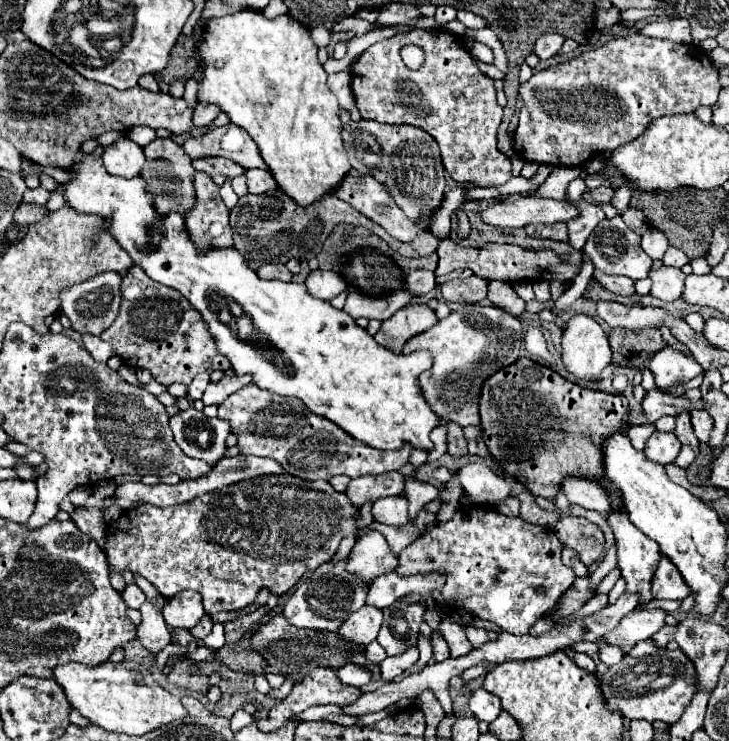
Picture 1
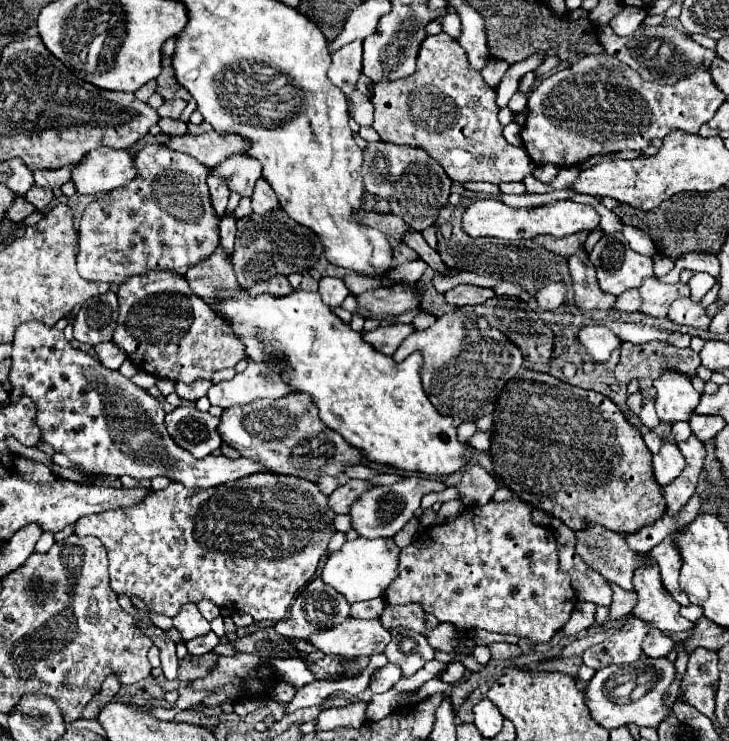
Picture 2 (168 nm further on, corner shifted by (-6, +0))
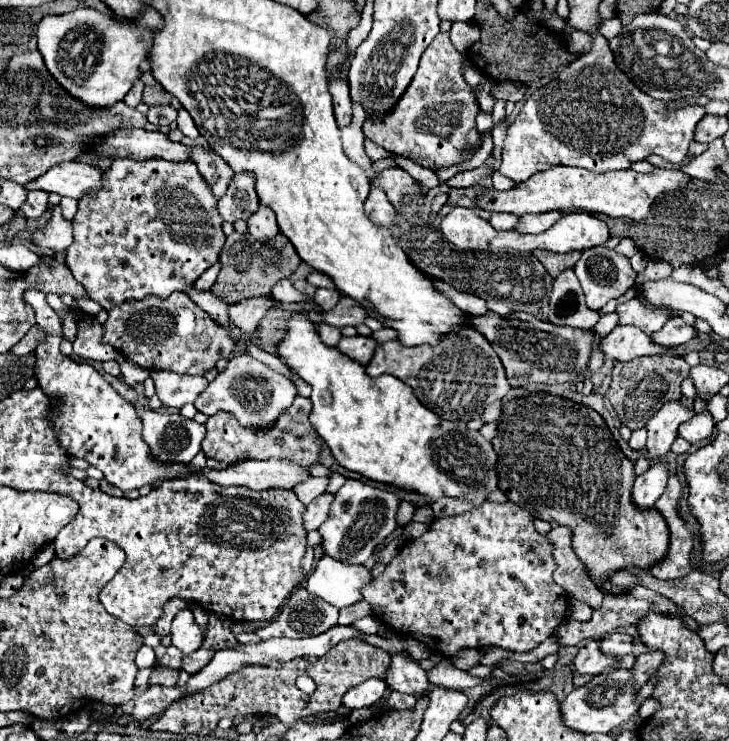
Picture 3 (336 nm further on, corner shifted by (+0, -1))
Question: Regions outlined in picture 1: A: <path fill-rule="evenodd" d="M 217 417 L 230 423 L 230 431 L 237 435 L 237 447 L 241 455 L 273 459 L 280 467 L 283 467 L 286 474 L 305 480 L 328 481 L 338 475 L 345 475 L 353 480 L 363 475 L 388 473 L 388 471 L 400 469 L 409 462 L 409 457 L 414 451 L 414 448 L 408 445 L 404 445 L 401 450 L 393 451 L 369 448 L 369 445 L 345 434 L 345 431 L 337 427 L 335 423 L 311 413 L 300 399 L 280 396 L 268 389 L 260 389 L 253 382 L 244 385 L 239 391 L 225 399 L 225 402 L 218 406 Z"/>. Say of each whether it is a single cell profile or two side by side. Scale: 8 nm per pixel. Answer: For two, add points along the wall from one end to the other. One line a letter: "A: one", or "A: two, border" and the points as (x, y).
A: one

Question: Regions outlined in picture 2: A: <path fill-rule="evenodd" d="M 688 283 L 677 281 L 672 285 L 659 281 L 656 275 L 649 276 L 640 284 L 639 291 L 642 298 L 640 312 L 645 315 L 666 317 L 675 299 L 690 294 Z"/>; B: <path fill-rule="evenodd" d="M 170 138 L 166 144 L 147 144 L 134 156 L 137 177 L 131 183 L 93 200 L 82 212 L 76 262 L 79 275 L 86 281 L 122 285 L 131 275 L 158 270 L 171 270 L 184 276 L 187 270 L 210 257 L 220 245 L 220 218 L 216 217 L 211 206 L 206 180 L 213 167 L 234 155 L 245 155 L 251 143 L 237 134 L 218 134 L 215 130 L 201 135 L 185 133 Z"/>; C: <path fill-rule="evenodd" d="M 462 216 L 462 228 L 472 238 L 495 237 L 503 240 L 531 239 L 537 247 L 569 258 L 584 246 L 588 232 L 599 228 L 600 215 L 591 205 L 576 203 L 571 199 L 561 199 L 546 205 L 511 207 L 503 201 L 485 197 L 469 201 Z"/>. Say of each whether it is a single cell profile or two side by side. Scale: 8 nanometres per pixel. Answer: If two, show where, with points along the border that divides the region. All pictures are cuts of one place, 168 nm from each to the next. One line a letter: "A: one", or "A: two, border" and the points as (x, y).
A: one
B: two, border (165, 144), (175, 150), (186, 152), (209, 170)
C: two, border (587, 232), (579, 230), (576, 233), (563, 236), (543, 233), (537, 234), (532, 240)

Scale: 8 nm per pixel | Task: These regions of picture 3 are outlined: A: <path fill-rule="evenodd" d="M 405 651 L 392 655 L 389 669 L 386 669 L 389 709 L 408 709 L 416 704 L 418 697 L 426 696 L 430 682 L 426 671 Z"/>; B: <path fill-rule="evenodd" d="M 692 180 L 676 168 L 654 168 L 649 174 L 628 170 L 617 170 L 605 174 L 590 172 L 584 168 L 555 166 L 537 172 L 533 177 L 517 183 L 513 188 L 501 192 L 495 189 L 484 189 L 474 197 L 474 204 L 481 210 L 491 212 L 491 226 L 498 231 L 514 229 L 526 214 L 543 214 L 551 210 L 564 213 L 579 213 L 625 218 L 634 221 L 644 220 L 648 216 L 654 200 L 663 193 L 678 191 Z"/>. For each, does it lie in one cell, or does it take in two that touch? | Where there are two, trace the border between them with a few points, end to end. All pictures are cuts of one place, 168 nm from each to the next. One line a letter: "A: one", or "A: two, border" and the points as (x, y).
A: two, border (389, 691), (395, 689), (417, 697)
B: two, border (492, 214), (496, 211), (506, 211), (520, 217)

